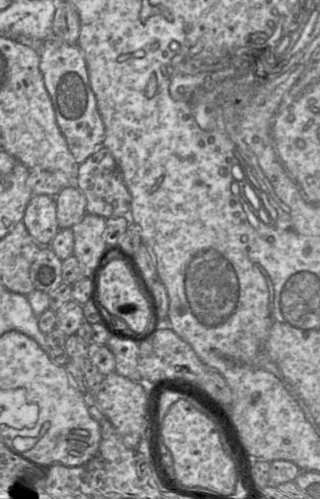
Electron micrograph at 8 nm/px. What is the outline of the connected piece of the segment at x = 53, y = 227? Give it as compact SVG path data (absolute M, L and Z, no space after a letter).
M33 195L22 222L40 246L49 246L60 230L55 197Z

